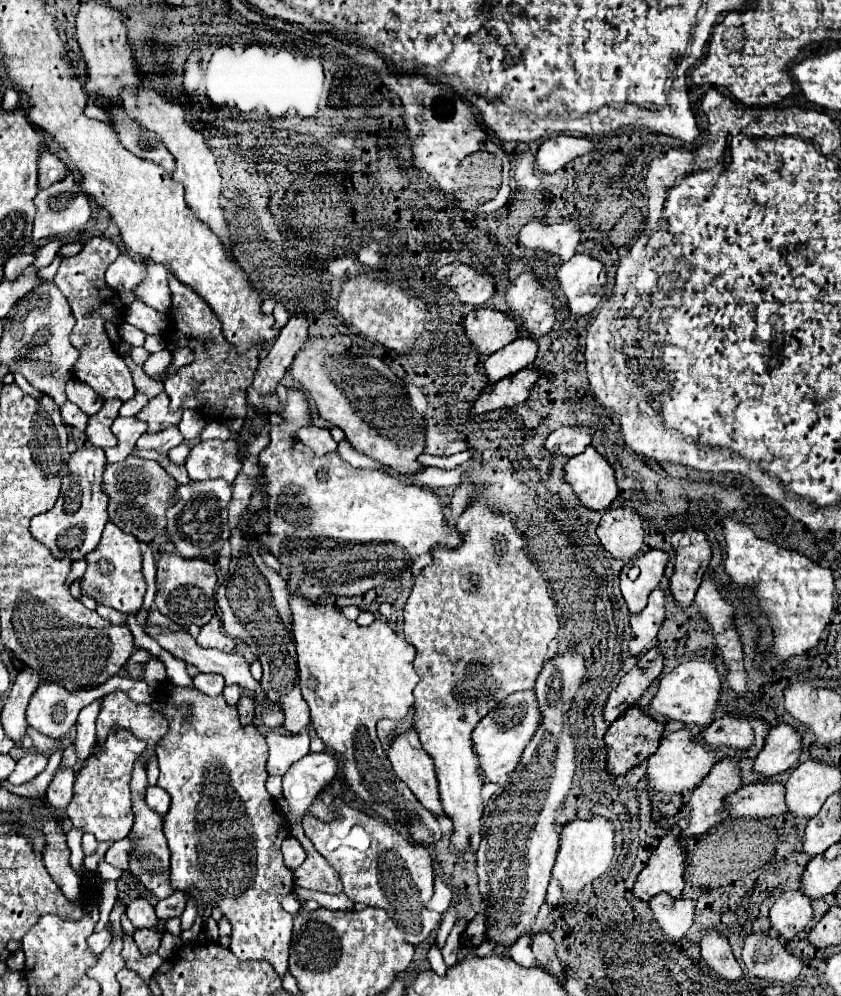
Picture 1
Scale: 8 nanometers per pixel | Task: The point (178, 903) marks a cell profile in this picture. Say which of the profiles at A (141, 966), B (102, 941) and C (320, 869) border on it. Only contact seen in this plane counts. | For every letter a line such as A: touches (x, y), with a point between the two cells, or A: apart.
A: apart
B: apart
C: apart

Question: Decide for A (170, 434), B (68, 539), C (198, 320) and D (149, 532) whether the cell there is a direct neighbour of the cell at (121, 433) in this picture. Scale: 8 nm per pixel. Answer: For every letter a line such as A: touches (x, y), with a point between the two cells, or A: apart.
A: touches (139, 437)
B: touches (105, 456)
C: apart
D: touches (119, 461)

